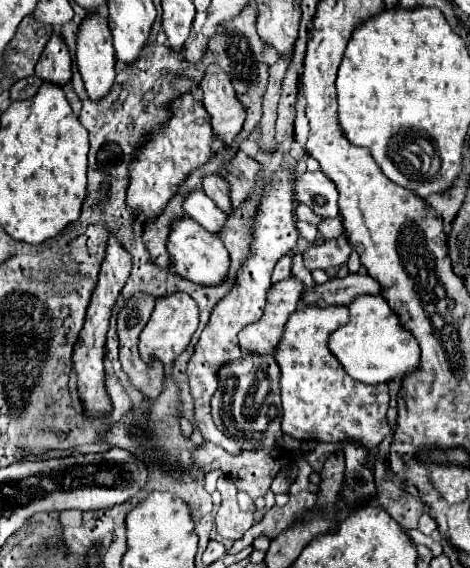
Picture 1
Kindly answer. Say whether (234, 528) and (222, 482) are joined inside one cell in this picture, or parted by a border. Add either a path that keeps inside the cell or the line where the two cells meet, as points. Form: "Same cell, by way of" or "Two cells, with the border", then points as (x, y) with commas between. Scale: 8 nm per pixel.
Same cell, by way of (234, 514)

